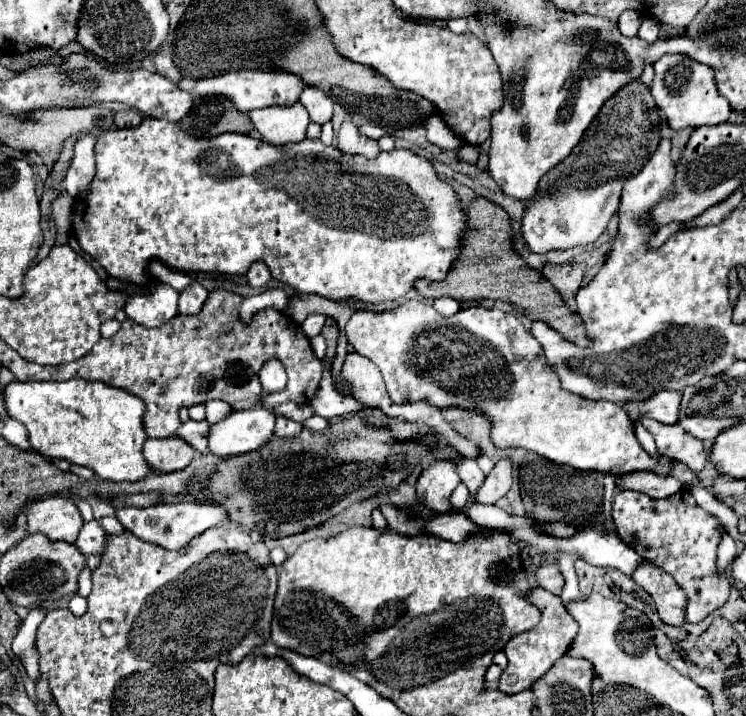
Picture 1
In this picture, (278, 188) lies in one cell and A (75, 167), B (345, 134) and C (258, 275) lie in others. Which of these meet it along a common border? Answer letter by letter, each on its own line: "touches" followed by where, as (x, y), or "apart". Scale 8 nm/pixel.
A: touches (95, 161)
B: touches (355, 154)
C: touches (265, 264)

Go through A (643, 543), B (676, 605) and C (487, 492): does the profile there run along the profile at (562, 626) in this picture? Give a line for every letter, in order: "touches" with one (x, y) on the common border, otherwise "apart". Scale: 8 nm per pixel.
A: apart
B: apart
C: apart

